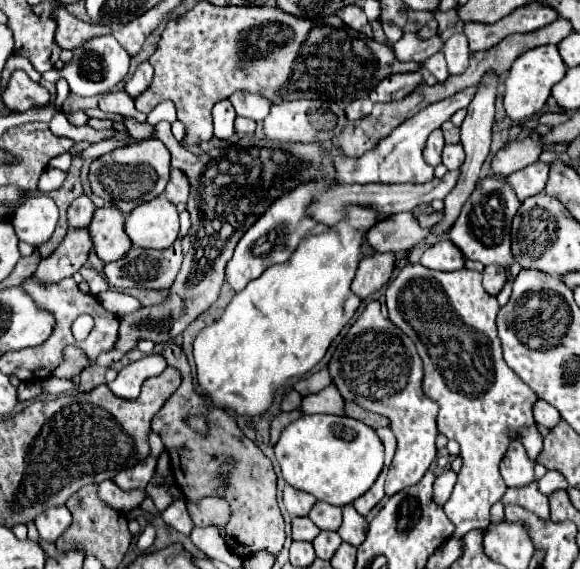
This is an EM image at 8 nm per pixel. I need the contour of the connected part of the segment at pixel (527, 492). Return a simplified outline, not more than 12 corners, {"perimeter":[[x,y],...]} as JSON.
{"perimeter":[[536,481],[522,489],[508,489],[502,503],[516,503],[550,519],[548,497]]}

